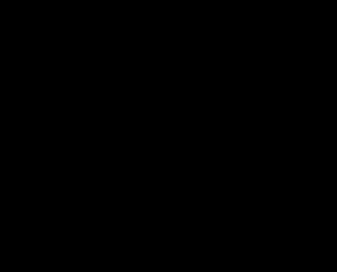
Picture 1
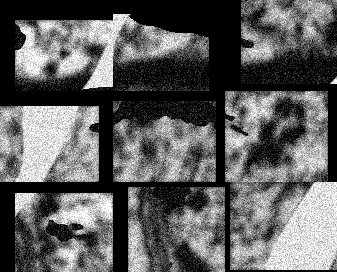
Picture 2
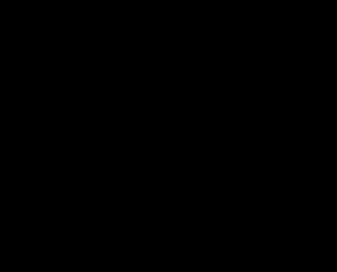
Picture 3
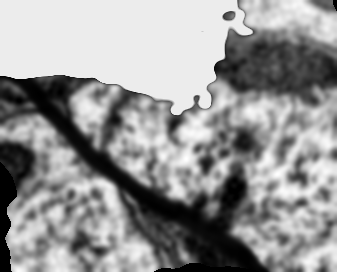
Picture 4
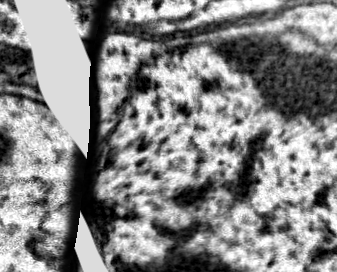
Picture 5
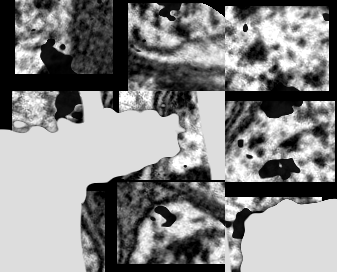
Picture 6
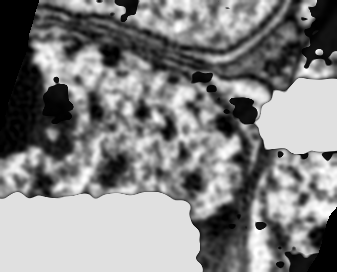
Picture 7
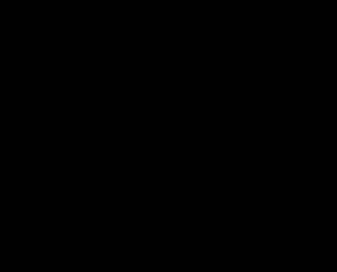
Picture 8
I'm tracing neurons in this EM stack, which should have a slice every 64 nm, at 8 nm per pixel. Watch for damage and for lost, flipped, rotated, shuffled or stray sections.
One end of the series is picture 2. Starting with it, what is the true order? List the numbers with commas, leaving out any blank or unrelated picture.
2, 4, 5, 6, 7

